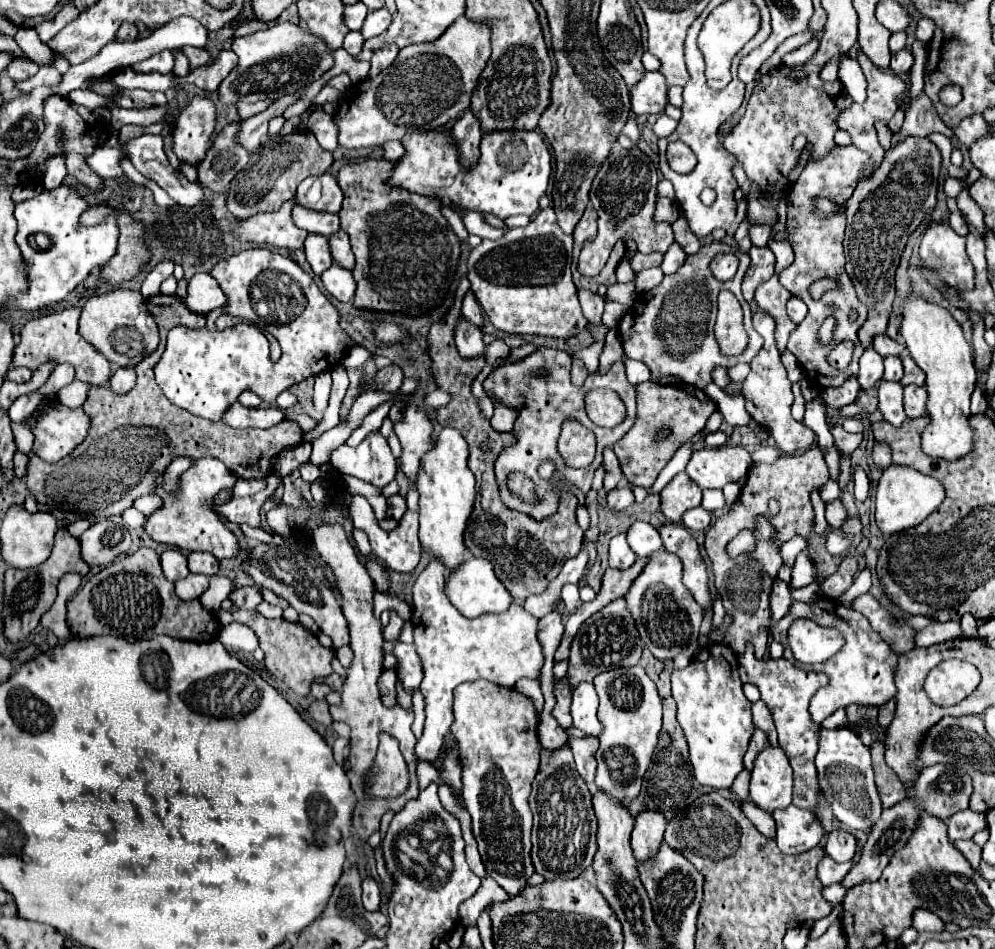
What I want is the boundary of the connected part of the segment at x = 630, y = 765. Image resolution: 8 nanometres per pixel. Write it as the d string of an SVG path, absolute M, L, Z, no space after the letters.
M641 666L603 672L595 676L593 684L601 700L599 722L603 724L599 734L599 750L595 754L599 764L595 784L623 804L623 800L633 800L639 794L643 774L657 746L657 736L661 730L661 698L653 680Z

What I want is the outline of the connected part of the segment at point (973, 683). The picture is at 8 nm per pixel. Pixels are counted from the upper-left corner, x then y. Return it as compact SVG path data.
M963 660L941 662L925 680L925 692L935 704L957 704L979 686L979 670Z

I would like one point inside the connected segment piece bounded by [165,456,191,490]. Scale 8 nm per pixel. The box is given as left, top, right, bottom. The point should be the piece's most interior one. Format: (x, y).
(179, 465)

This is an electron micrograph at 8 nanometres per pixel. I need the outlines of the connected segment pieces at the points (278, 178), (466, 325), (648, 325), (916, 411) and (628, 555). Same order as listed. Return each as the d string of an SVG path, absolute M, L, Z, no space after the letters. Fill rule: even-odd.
M297 130L293 134L281 136L275 142L263 144L259 150L255 150L251 154L247 166L243 166L243 170L239 170L239 174L231 180L231 186L229 186L229 192L227 192L227 208L237 220L243 220L243 218L249 218L249 216L255 216L255 214L261 214L261 212L279 210L279 206L283 202L295 198L295 190L297 190L301 180L305 180L307 176L325 174L331 164L333 164L331 152L327 152L327 150L323 150L319 146L319 142L317 142L317 138L315 138L315 134L311 130Z
M459 316L457 326L455 326L455 344L457 350L463 358L475 358L481 356L485 346L483 346L483 334L479 330L479 326L463 320L463 316Z
M725 242L705 244L697 254L687 256L687 262L675 274L665 276L661 284L657 284L649 292L643 292L639 296L639 302L633 304L633 308L621 318L617 328L619 328L625 356L631 360L645 362L653 374L651 378L653 382L659 382L661 376L677 376L685 384L697 386L701 390L711 382L711 370L715 366L731 368L739 362L751 362L761 350L763 338L753 330L749 304L741 296L741 280L747 268L749 268L749 254ZM717 252L733 252L739 258L739 270L735 278L729 282L719 282L711 276L709 262ZM723 288L731 290L737 296L745 312L745 330L749 336L749 346L743 354L735 358L725 358L725 354L719 352L719 346L713 334L713 324L717 316L717 294Z
M905 386L905 412L909 418L923 416L927 412L927 390L921 386Z
M617 534L609 542L609 566L611 568L629 568L637 560L635 552L629 548L625 534Z

